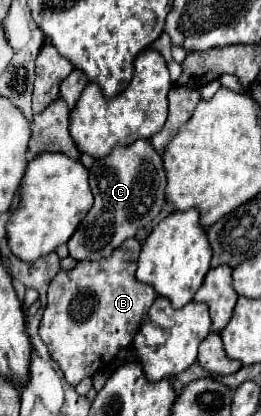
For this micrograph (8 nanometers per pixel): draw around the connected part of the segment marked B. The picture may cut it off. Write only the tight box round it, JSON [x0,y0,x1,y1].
[40,238,156,386]

